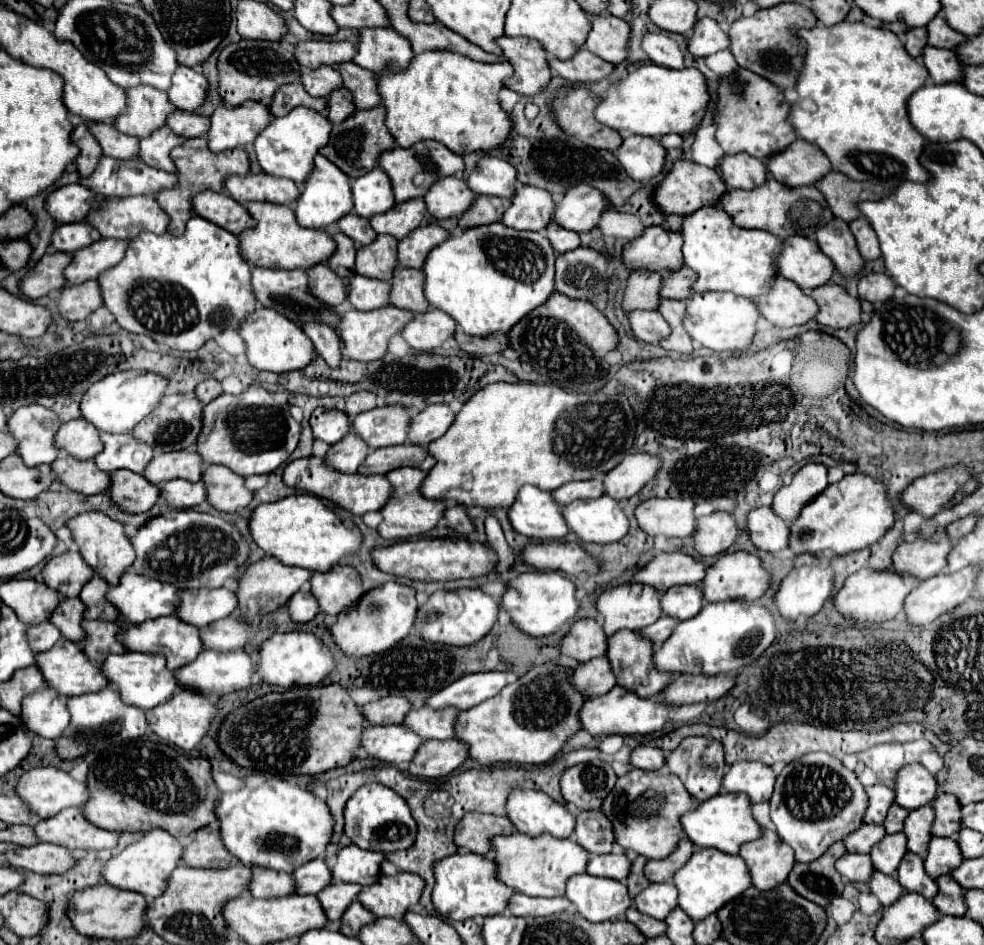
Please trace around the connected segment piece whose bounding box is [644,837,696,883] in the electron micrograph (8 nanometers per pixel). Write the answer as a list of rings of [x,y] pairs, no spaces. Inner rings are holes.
[[[682,837],[678,849],[676,849],[670,857],[660,859],[660,861],[648,861],[648,863],[646,863],[646,867],[644,867],[646,877],[648,877],[650,881],[656,881],[656,883],[658,883],[658,881],[660,881],[660,883],[670,881],[672,875],[674,875],[680,867],[684,867],[684,861],[688,861],[688,855],[692,855],[692,851],[696,851],[696,847],[692,845],[692,841],[690,841],[688,837]]]

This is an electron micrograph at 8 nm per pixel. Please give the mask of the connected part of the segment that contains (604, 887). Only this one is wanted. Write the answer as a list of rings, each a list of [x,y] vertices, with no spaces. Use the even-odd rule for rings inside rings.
[[[586,873],[574,875],[568,881],[566,897],[576,905],[582,917],[594,923],[620,919],[632,905],[622,881],[592,877]]]

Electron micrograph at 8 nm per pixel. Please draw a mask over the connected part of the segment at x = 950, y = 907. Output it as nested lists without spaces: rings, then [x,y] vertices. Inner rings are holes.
[[[942,875],[936,879],[940,893],[934,897],[934,905],[942,915],[954,915],[954,917],[964,917],[966,909],[964,907],[964,889],[950,877]]]

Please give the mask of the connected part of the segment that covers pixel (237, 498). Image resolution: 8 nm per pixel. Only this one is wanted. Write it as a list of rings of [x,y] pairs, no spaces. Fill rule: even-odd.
[[[208,465],[202,481],[208,487],[208,503],[216,511],[236,513],[252,501],[252,491],[244,487],[244,477],[224,465]]]

